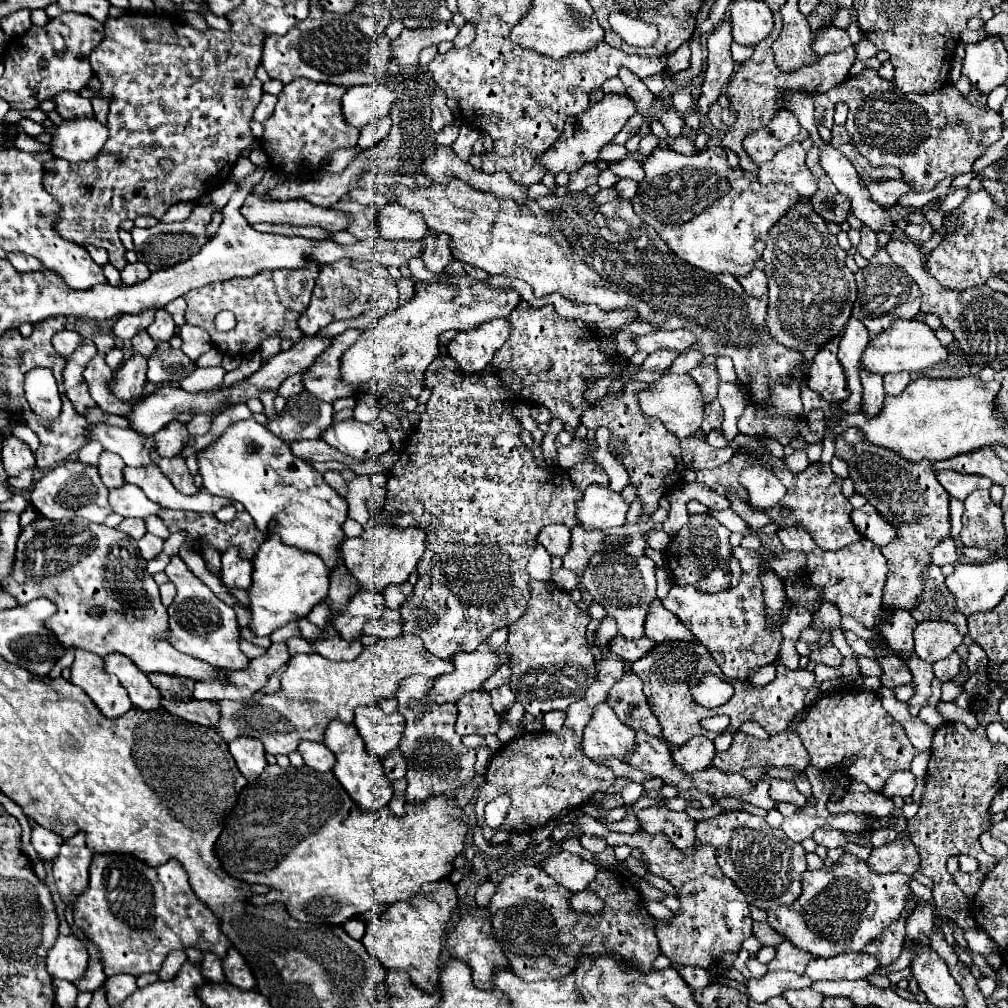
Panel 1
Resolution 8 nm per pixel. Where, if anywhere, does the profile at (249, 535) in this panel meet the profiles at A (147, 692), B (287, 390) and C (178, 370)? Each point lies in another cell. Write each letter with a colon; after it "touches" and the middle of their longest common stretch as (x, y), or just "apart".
A: apart
B: apart
C: apart

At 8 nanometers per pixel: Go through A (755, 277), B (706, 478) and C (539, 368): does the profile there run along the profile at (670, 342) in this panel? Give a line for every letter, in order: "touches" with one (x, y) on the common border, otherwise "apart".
A: apart
B: apart
C: apart

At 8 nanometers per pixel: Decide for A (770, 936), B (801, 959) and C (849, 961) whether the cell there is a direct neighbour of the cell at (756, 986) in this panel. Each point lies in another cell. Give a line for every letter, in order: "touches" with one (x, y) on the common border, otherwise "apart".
A: apart
B: touches (786, 970)
C: touches (808, 977)

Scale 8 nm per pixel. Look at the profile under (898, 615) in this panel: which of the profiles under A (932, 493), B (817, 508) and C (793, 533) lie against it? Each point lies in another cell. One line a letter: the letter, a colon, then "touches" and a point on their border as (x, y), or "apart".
A: touches (900, 608)
B: apart
C: apart

